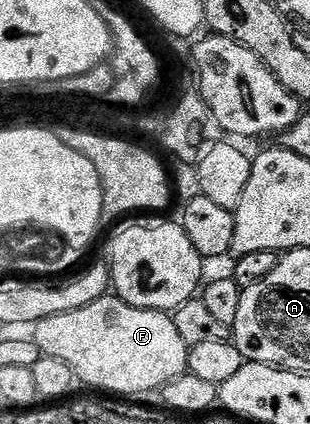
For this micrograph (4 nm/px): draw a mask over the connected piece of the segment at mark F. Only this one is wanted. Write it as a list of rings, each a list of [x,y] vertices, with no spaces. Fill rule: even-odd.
[[[106,297],[83,309],[41,319],[32,328],[31,338],[37,343],[42,356],[62,359],[80,382],[82,379],[89,387],[114,391],[117,395],[156,392],[172,379],[186,374],[189,365],[189,346],[183,337],[179,337],[179,329],[175,329],[172,314],[132,307],[116,297]]]

